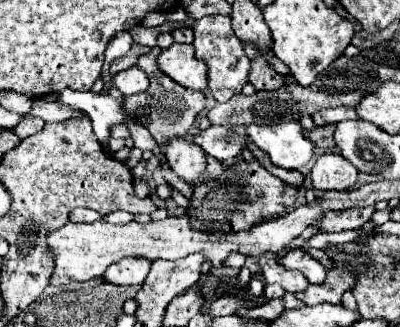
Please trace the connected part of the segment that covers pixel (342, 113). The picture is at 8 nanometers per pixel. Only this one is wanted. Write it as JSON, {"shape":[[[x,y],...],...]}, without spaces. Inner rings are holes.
{"shape":[[[337,107],[337,109],[315,111],[315,115],[311,117],[313,117],[313,123],[319,127],[319,125],[329,125],[329,123],[339,123],[343,119],[357,119],[357,113],[351,107]]]}

